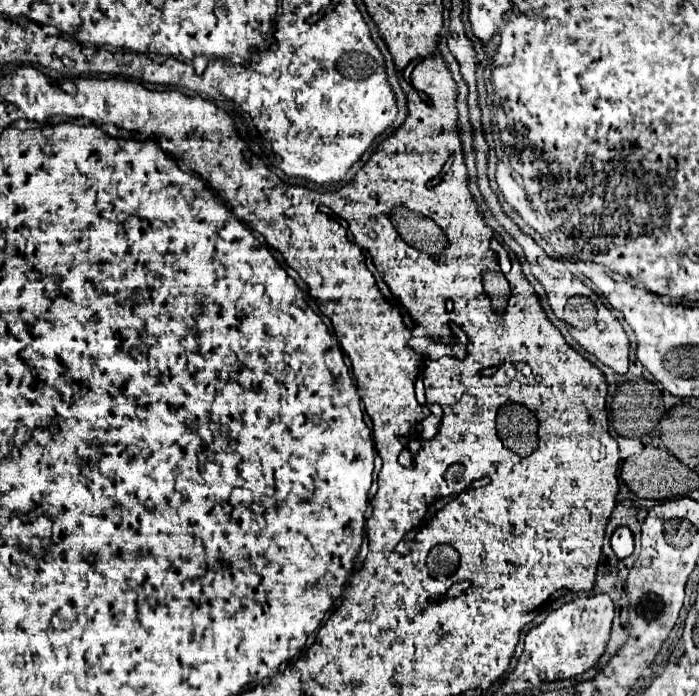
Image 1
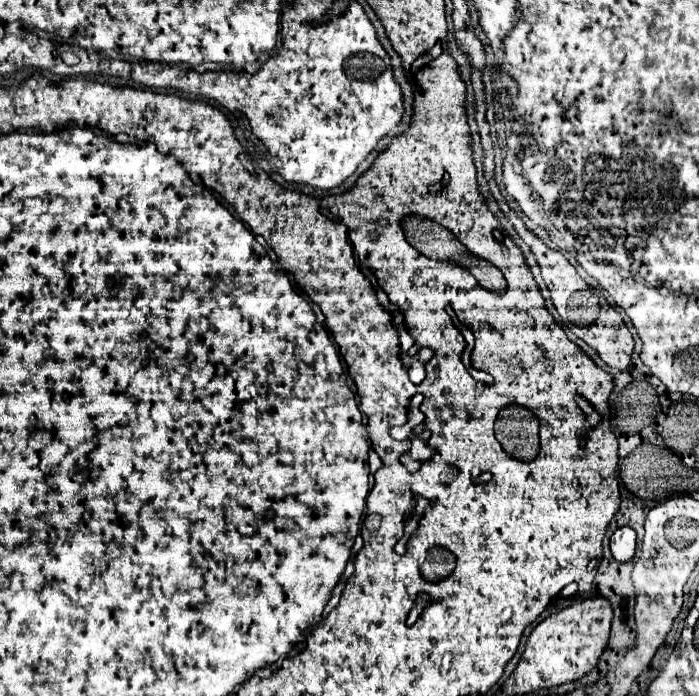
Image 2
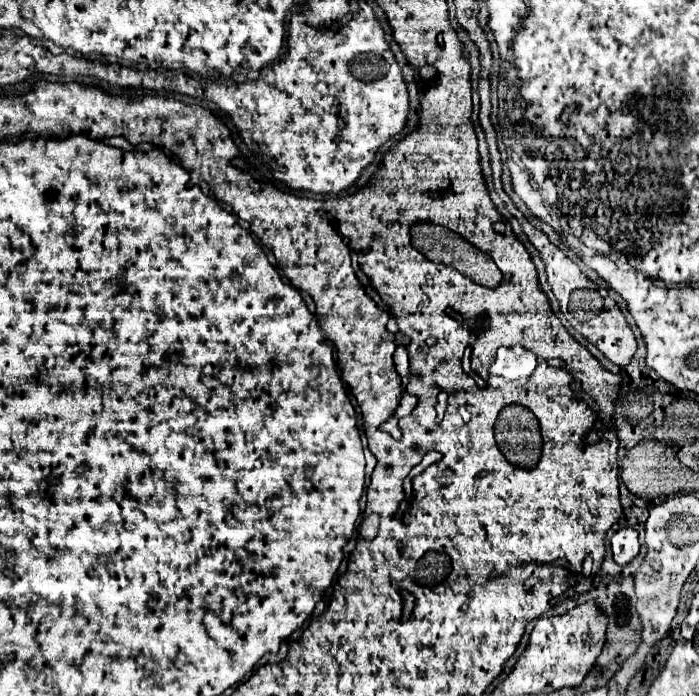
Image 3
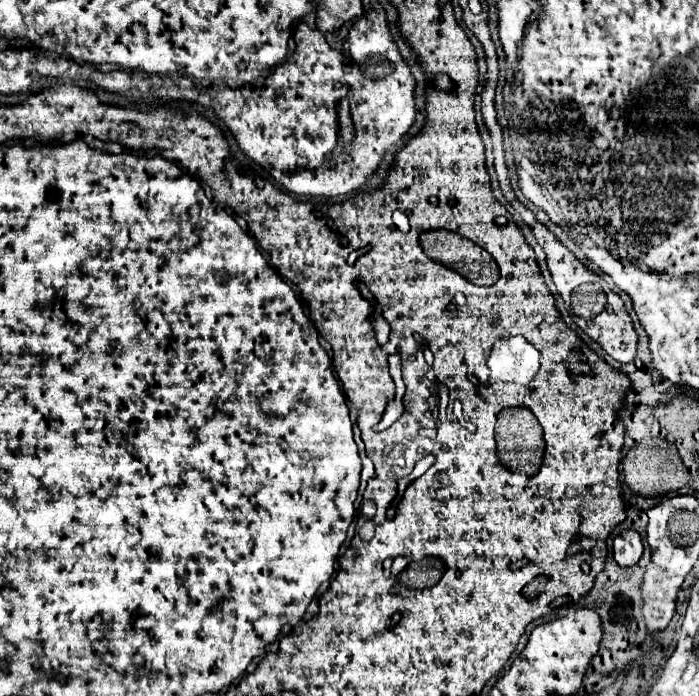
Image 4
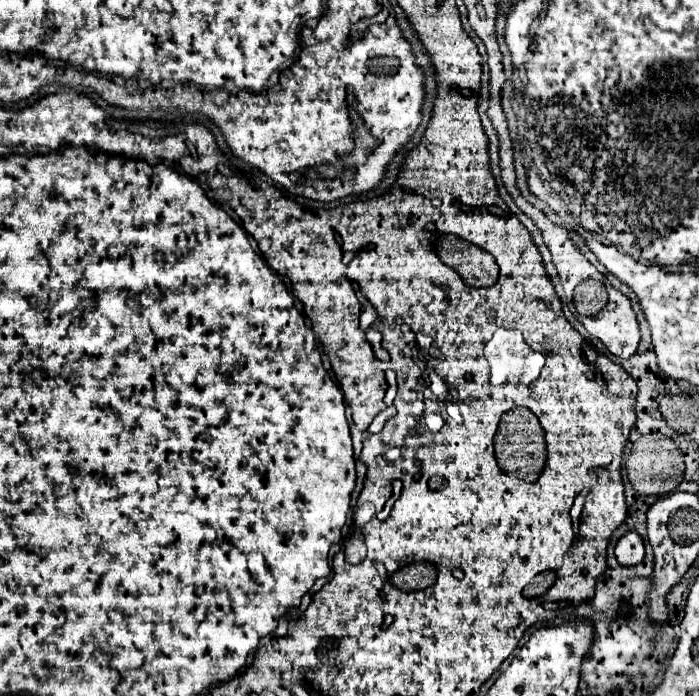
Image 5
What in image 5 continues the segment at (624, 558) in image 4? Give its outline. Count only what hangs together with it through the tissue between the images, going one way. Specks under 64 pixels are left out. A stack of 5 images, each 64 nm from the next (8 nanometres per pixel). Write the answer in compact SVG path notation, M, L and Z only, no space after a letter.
M626 532L616 542L616 560L622 566L636 566L644 558L644 542L638 532Z

